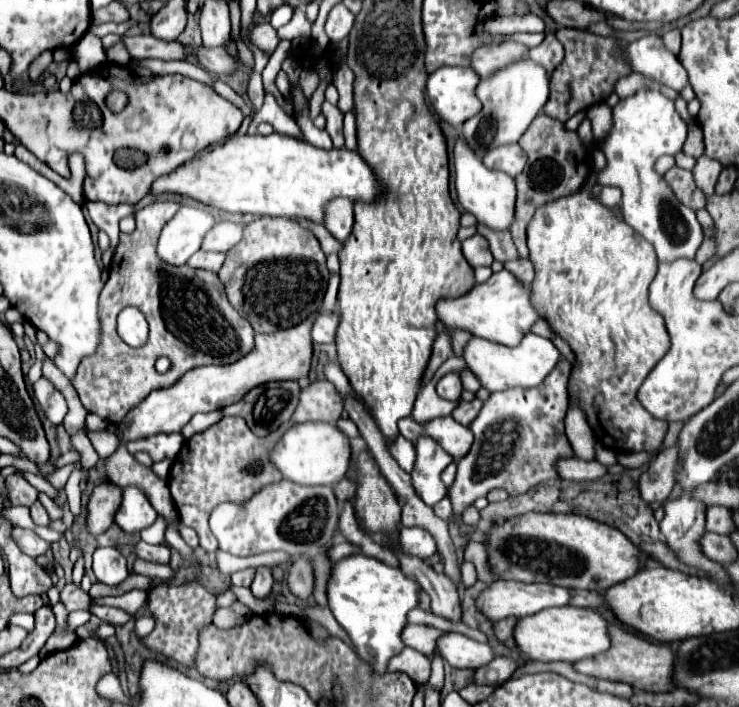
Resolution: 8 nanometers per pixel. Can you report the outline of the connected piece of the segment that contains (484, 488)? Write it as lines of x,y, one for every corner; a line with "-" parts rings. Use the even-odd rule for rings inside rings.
564,359
546,377
546,381
532,389
506,389
492,393
480,415
470,423
474,433
474,445
458,461
458,473
448,489
452,501
452,515
460,517
478,497
486,497
488,491
500,487
510,495
520,495
534,485
556,479
554,461
562,457
574,457
574,451
564,433
564,415
568,409
568,377
570,363

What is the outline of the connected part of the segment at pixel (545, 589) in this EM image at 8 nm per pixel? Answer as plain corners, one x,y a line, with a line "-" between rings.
496,581
478,597
478,607
490,621
500,621
510,615
526,617
546,607
568,605
570,599
570,589
550,583

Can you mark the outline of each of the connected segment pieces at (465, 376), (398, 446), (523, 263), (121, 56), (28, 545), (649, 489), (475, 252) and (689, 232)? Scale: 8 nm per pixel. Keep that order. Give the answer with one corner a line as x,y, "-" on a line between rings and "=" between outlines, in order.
464,369
464,371
460,371
460,375
462,375
462,383
464,383
464,389
468,389
468,391
476,393
476,391
482,387
482,385
480,385
480,379
476,379
476,375
472,375
472,371
=
400,435
396,439
396,443
390,445
390,453
406,473
412,473
412,467
414,467
414,461
416,461
416,449
414,449
412,441
408,441
=
514,259
514,261
506,261
504,267
514,273
522,283
532,283
534,279
534,265
530,259
=
116,43
110,49
106,49
106,57
110,63
116,63
116,65
128,65
130,63
130,55
122,43
=
14,527
14,531
12,531
12,537
14,537
14,541
18,543
18,547
26,553
26,555
44,555
48,549
52,549
52,545
48,543
48,541
44,541
44,539
40,539
34,531
30,531
30,529
22,529
22,527
=
678,447
664,449
656,455
656,459
642,471
638,481
638,491
644,501
664,501
674,485
674,465
678,457
=
472,235
470,239
462,241
462,253
466,257
466,261
476,269
482,265
492,265
492,253
488,247
488,241
482,235
=
644,87
638,93
620,99
620,103
612,109
612,115
614,125
598,145
608,161
606,169
598,171
600,183
622,191
620,207
626,223
654,245
660,261
694,257
704,239
702,225
698,223
696,213
676,199
664,179
664,173
654,169
662,155
678,155
688,137
688,127
680,119
674,101
658,87

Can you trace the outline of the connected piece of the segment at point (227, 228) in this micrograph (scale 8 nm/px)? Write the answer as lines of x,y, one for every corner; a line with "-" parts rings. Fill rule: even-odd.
220,221
214,225
214,229
206,235
202,249
206,251
222,251
226,253
232,249
238,241
240,235
244,235
244,225
242,223
232,223
232,221

